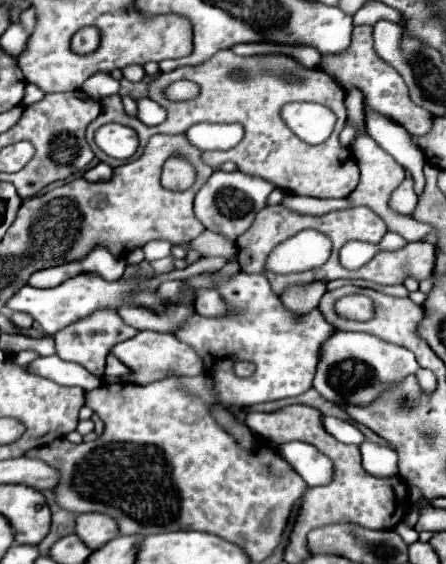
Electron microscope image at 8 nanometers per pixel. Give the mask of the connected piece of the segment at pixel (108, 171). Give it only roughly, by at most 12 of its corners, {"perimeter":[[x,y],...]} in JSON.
{"perimeter":[[107,163],[91,167],[83,177],[87,181],[109,181],[113,167]]}

